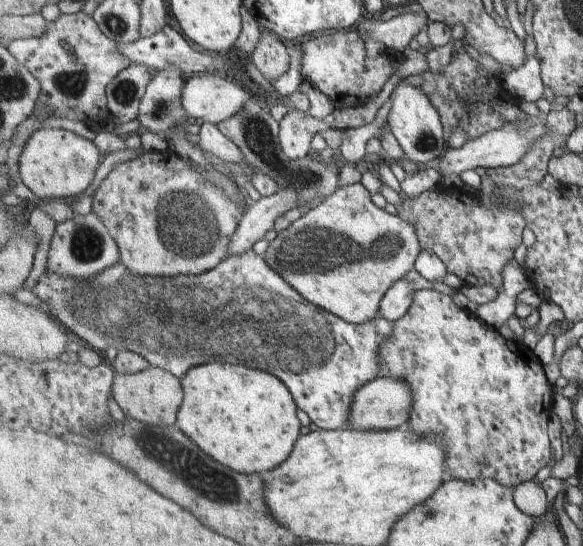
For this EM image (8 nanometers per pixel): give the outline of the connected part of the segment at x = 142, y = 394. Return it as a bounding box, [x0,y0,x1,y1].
[113,366,184,427]

